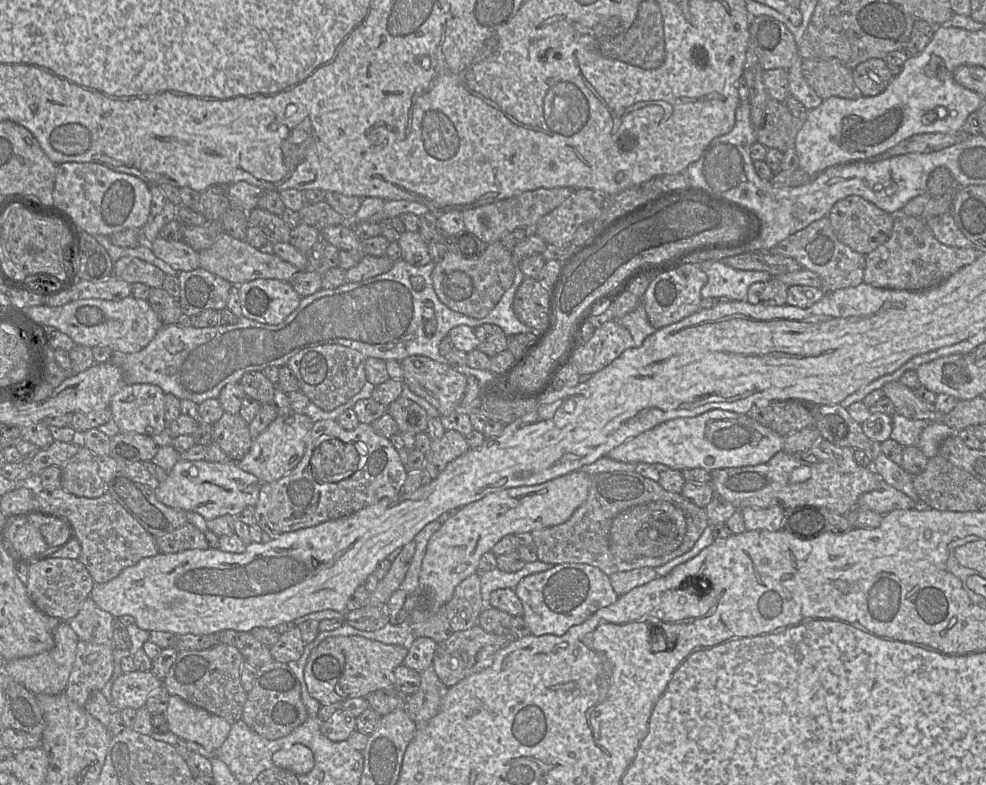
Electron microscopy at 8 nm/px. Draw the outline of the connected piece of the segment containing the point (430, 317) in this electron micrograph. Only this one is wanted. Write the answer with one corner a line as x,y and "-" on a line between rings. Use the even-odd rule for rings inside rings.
513,257
514,282
492,311
482,319
474,319
455,312
440,301
432,282
432,271
437,263
430,261
424,266
416,267
400,258
394,261
391,269
384,274
359,282
346,282
335,289
320,289
312,295
302,297
299,306
280,324
264,324
240,317
234,325
215,327
195,328
186,321
163,325
145,348
132,354
114,354
109,362
121,369
125,385
153,384
159,386
165,394
173,394
179,400
191,400
198,405
207,399
218,398
224,386
229,383
239,383
247,372
263,371
269,366
286,366
292,356
308,347
340,344
359,351
366,358
374,357
384,361
401,362
408,356
421,355
439,363
446,363
446,358
439,353
439,345
456,326
467,325
475,329
484,324
495,324
508,337
531,331
513,311
515,293
525,279
525,275
520,270
521,260
-
412,276
423,277
424,288
421,291
416,291
412,287
410,281

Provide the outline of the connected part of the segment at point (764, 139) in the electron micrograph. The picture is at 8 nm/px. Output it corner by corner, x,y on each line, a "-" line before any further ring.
768,98
762,121
756,128
756,141
781,152
794,147
803,120
795,118
783,102

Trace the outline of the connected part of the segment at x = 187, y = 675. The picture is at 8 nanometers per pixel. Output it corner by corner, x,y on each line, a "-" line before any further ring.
219,643
204,650
178,652
177,658
163,680
163,687
170,695
177,695
185,701
224,718
229,724
242,719
246,691
241,684
241,667
244,662
239,649

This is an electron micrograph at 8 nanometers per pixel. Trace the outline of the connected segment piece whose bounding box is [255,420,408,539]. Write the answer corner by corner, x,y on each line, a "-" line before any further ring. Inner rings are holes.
320,420
313,424
313,427
306,437
306,447
304,455
298,465
292,469
288,474
282,478
262,484
259,492
259,498
255,505
255,518
257,525
266,532
272,539
278,538
280,535
288,532
294,532
298,529
313,527
319,525
325,521
348,516
354,512
357,512
367,506
377,503
383,498
393,497
402,492
402,487
406,481
408,472
405,470
402,464
398,451
392,445
389,439
378,435
370,424
359,423
356,428
352,430
346,430
340,426
337,420
-
356,442
363,442
367,447
366,459
360,456
356,450

